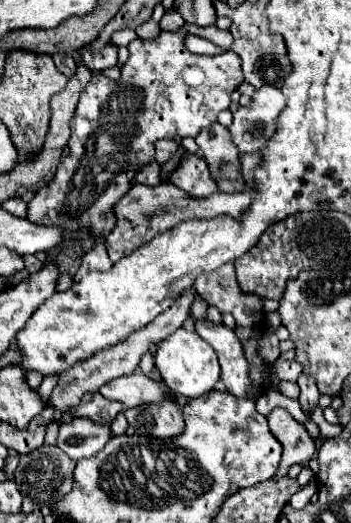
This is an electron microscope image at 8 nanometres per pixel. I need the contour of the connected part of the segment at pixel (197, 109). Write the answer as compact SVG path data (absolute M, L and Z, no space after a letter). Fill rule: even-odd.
M185 25L179 31L161 31L157 39L135 39L129 43L129 59L121 67L121 79L111 81L109 77L97 73L87 83L81 99L77 103L77 111L73 115L71 125L71 139L69 139L69 155L61 157L55 177L37 191L33 201L29 201L29 215L27 219L39 225L59 227L63 231L65 241L71 239L79 231L89 231L91 237L107 237L113 231L115 217L113 217L113 203L117 203L133 185L133 177L141 167L153 161L153 143L161 137L169 139L183 139L183 137L197 137L197 133L213 123L217 123L217 113L229 109L231 93L241 85L241 59L231 49L219 55L195 55L185 47L187 35L205 37L207 41L219 47L231 47L233 37L229 31L221 31L219 27L197 27Z

